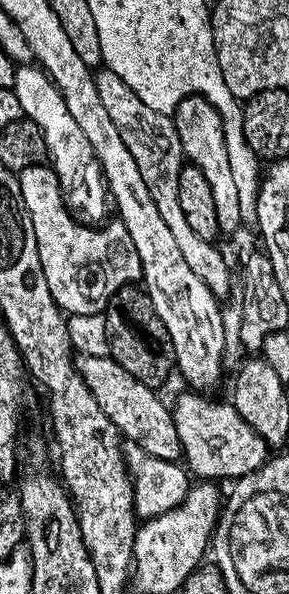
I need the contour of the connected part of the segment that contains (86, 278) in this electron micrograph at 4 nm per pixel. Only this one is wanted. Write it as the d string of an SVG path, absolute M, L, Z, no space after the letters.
M50 165L34 166L18 171L21 200L25 200L25 208L29 212L29 220L33 220L33 236L37 236L37 252L39 266L45 272L45 284L49 284L49 292L60 310L68 315L97 314L108 309L107 301L122 288L126 282L138 283L143 276L141 256L137 256L137 247L133 244L125 224L112 220L104 230L95 230L94 225L78 221L67 207L64 191L59 189L58 176Z

